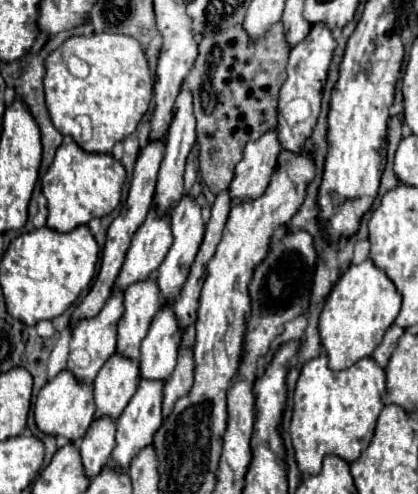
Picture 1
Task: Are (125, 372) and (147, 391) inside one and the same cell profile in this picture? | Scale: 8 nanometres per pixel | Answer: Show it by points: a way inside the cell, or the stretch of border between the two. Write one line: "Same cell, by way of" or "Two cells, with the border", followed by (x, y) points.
Two cells, with the border (115, 421), (120, 418), (124, 408), (128, 406), (128, 402), (136, 393), (141, 379)

